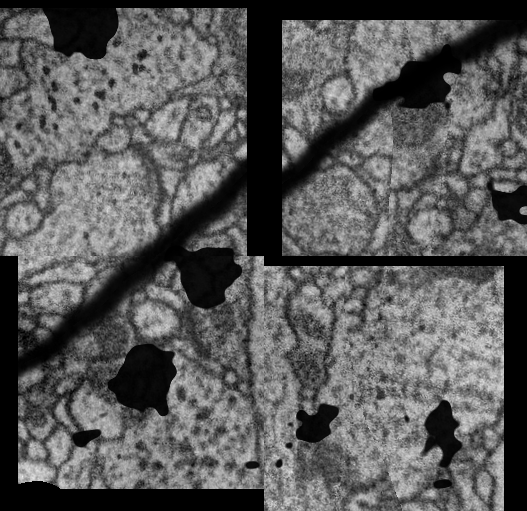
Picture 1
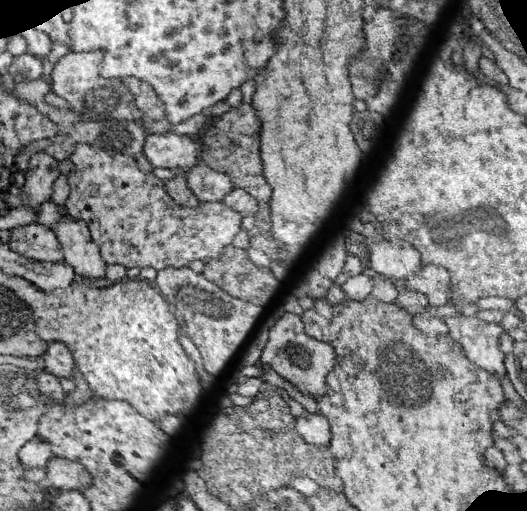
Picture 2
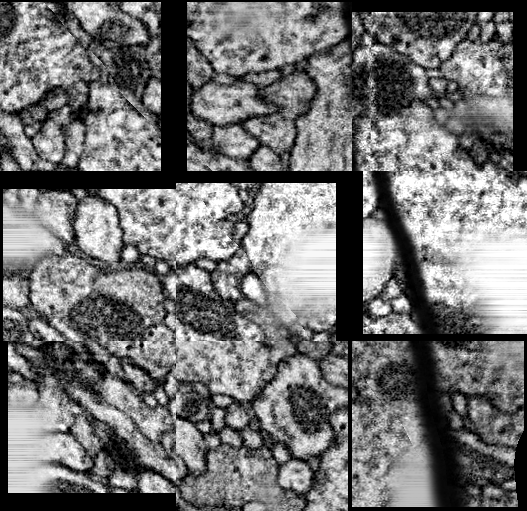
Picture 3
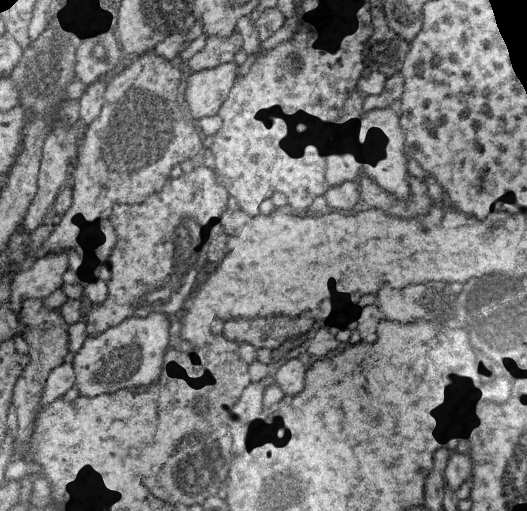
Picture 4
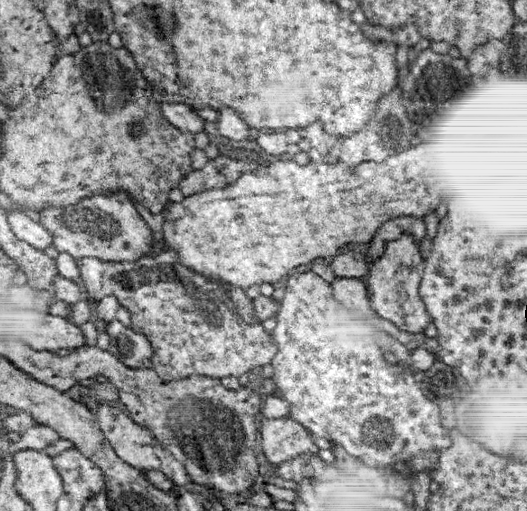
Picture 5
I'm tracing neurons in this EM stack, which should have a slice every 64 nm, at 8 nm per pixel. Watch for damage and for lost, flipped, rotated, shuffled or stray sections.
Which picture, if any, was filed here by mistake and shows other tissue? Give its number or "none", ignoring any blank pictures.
none

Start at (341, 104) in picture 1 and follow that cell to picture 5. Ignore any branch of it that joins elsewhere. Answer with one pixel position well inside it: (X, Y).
(33, 232)

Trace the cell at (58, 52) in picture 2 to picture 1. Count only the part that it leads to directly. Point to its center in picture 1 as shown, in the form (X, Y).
(61, 410)

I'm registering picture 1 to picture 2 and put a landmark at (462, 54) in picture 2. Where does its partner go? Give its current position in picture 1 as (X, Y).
(479, 435)

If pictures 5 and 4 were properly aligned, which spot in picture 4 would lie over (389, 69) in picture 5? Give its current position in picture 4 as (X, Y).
(462, 360)

